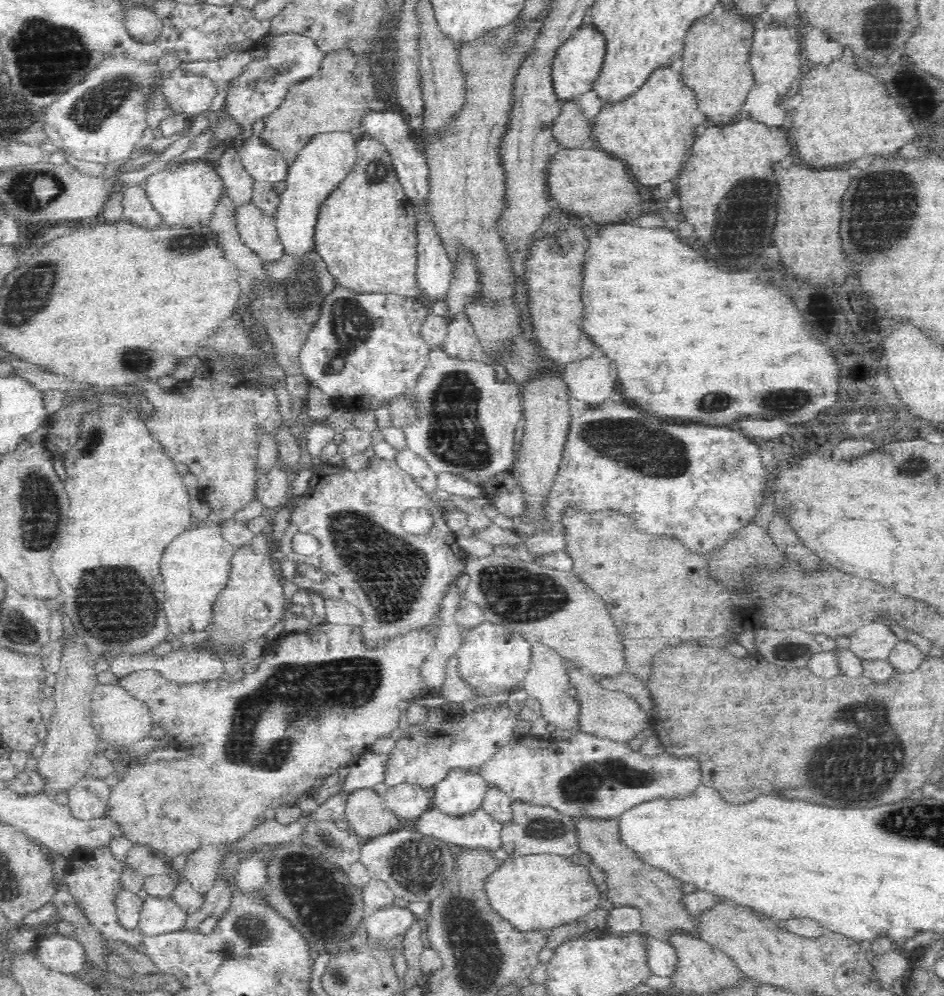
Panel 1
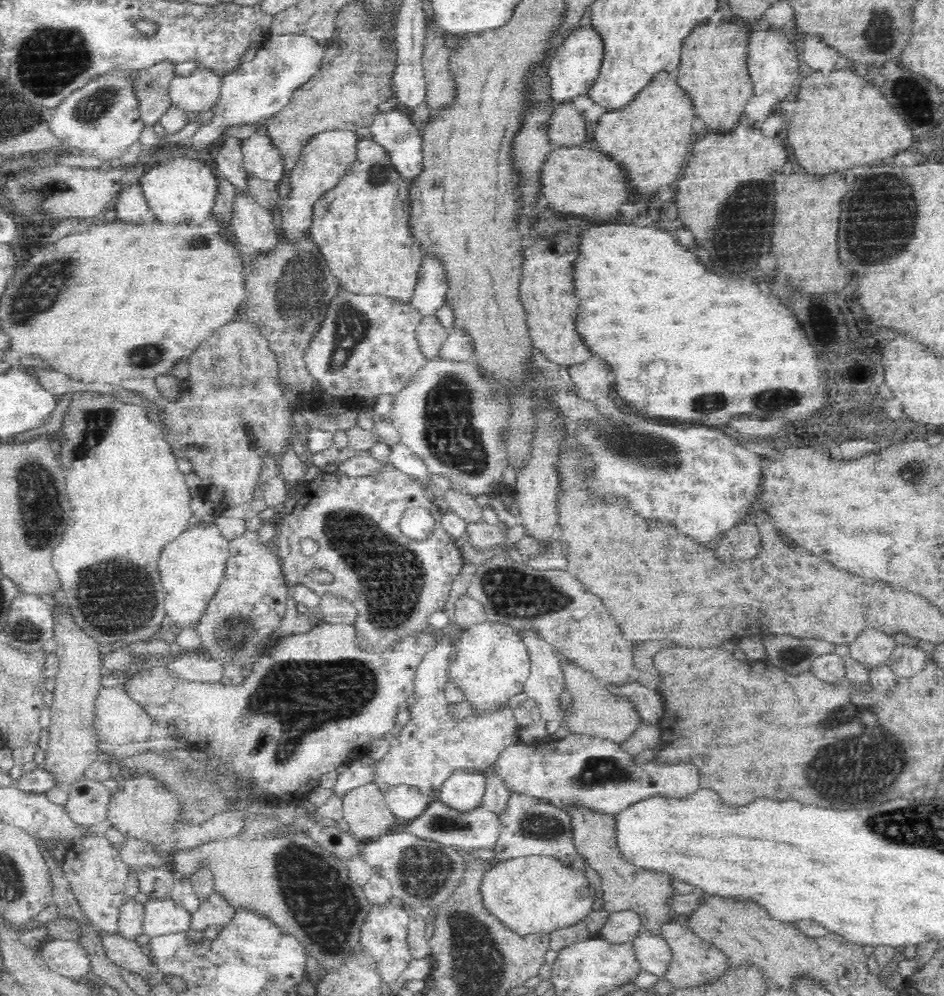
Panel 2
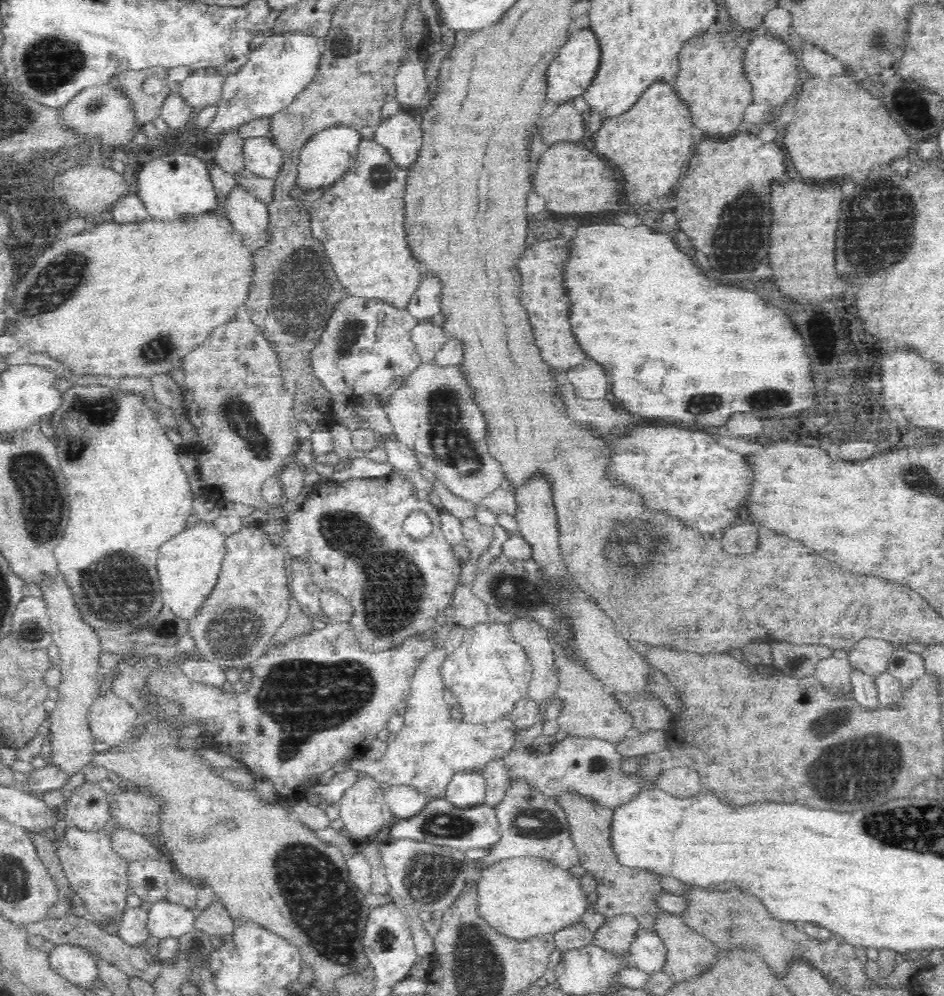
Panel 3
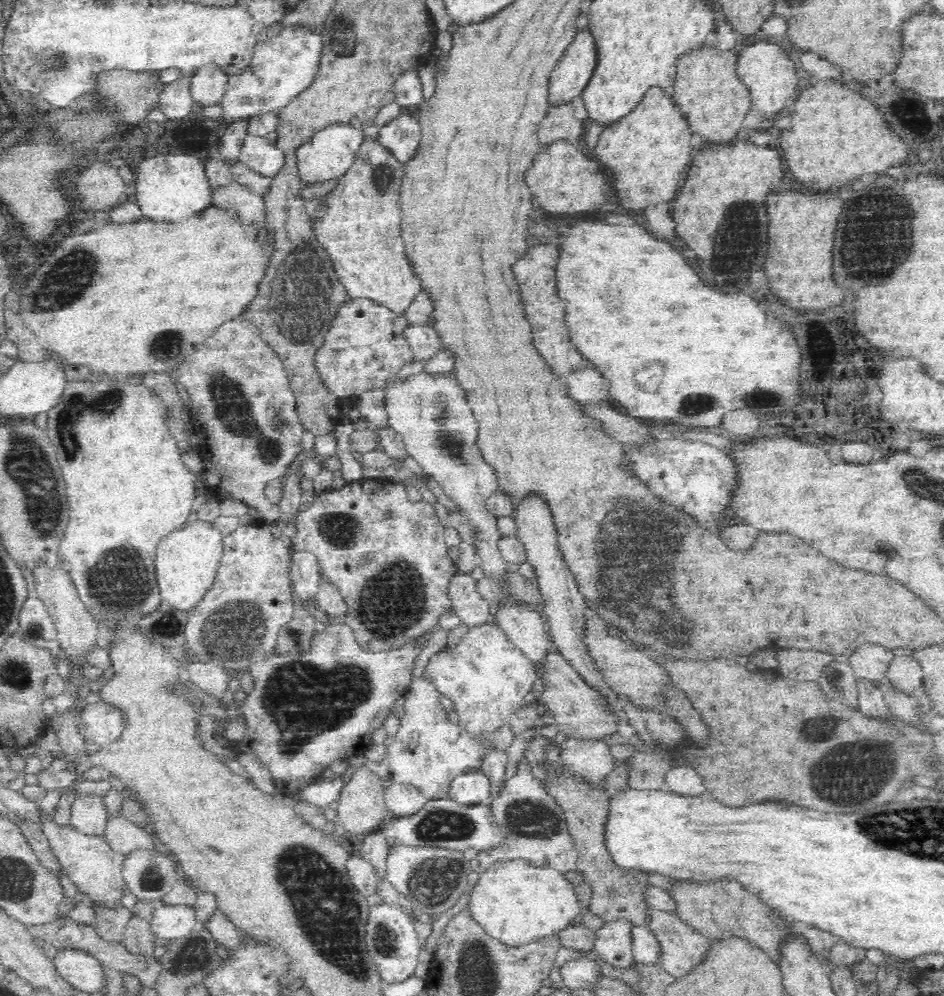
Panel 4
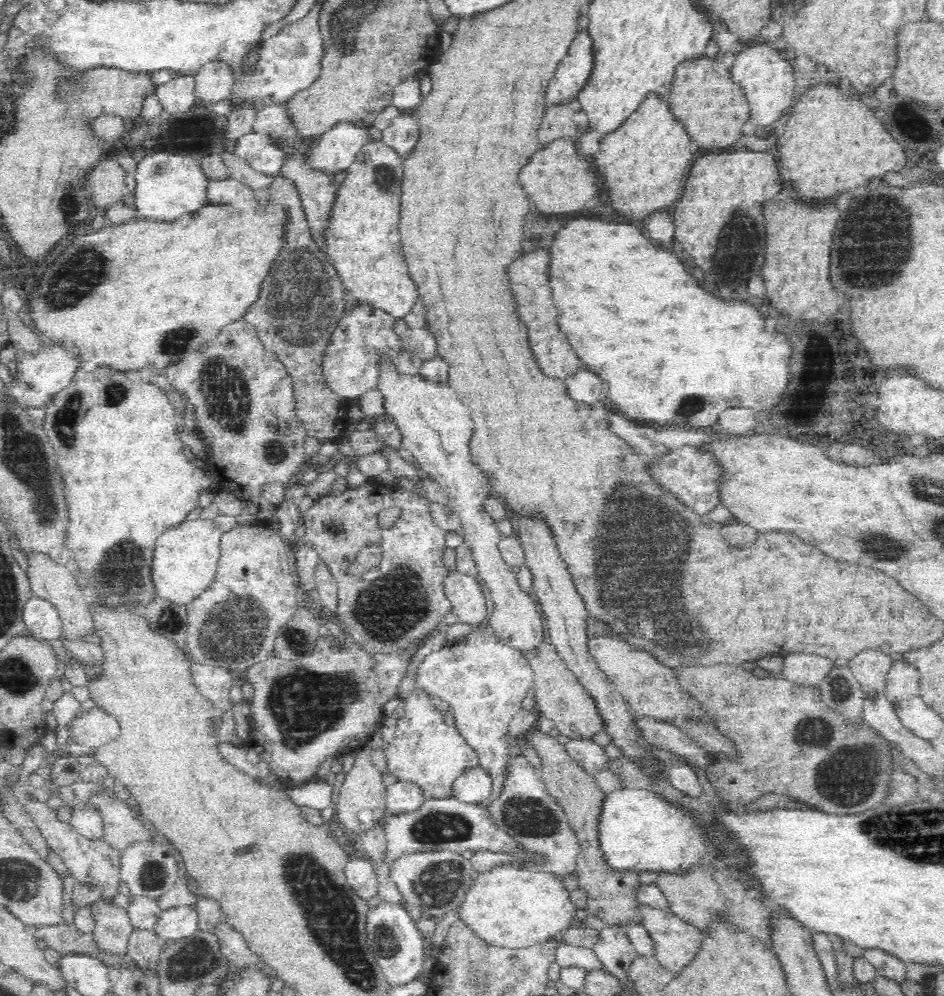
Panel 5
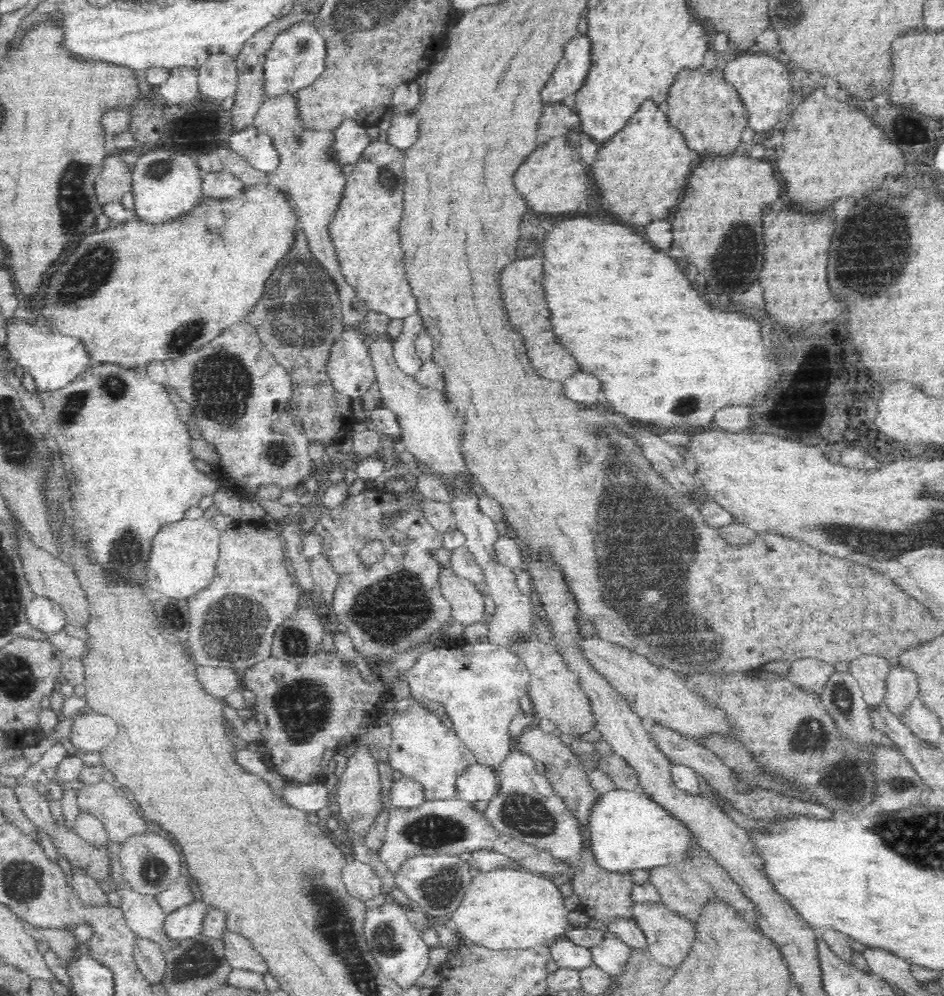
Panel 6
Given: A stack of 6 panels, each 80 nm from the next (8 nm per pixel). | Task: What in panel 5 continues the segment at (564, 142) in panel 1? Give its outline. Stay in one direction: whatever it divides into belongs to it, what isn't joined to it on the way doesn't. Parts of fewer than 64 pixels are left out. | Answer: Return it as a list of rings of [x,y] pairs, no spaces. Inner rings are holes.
[[[568,102],[549,105],[544,115],[544,122],[538,130],[541,144],[545,146],[556,139],[576,140],[583,130],[582,123],[576,118],[576,112]]]

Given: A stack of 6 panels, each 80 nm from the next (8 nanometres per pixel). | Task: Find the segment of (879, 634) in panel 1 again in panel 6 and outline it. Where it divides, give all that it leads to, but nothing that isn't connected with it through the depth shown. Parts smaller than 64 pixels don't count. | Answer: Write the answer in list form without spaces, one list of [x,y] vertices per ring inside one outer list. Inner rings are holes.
[[[863,654],[849,662],[849,671],[859,682],[868,706],[883,702],[891,668],[887,658],[875,654]]]

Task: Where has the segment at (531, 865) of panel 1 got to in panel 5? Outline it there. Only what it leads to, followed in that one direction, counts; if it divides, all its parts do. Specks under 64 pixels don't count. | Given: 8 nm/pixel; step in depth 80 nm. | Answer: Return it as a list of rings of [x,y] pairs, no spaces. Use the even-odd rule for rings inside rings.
[[[508,863],[496,865],[492,870],[479,873],[473,880],[470,890],[465,894],[459,910],[461,914],[459,919],[472,926],[483,940],[505,948],[526,948],[558,938],[564,930],[571,928],[576,924],[577,908],[570,900],[570,890],[566,890],[562,879],[556,877],[554,873]]]

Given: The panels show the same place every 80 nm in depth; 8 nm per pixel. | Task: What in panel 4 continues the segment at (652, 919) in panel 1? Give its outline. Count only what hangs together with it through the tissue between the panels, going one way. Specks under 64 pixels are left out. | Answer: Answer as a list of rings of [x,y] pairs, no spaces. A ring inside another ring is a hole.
[[[573,777],[548,778],[548,792],[557,800],[565,812],[569,833],[578,849],[578,872],[592,888],[589,911],[600,917],[604,923],[614,920],[630,920],[635,926],[649,927],[650,903],[646,901],[646,890],[650,888],[650,876],[642,869],[618,866],[606,847],[606,822],[610,814],[610,800],[601,791],[591,790],[589,784]]]

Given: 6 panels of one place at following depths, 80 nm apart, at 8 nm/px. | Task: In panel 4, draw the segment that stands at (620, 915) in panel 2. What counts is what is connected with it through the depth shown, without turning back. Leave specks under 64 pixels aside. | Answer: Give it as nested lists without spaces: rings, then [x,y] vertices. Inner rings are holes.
[[[614,920],[605,922],[597,931],[597,940],[593,947],[600,958],[617,968],[634,967],[633,960],[633,929],[630,920]]]

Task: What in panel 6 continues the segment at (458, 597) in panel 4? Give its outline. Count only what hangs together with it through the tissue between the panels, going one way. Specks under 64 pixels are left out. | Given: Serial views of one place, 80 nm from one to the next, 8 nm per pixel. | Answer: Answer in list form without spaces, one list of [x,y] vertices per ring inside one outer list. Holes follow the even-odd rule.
[[[444,568],[441,573],[442,595],[451,604],[452,620],[459,621],[465,626],[468,624],[483,623],[488,619],[484,610],[484,594],[477,585],[457,576],[452,568]]]

